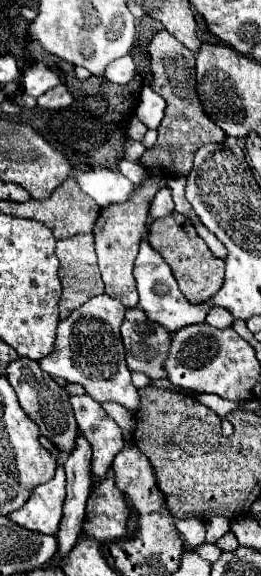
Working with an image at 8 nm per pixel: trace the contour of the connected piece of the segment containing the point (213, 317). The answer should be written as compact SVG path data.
M212 308L206 316L206 322L216 328L228 328L234 322L234 316L226 308Z

